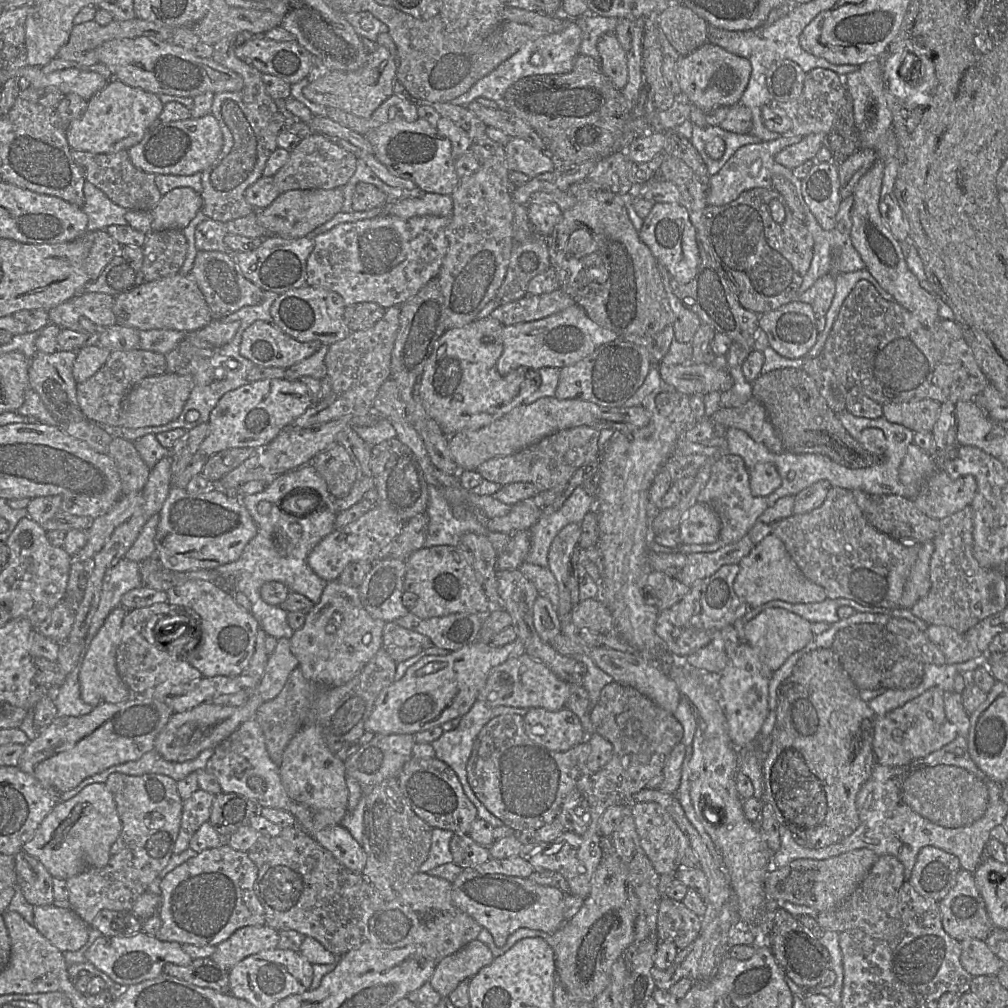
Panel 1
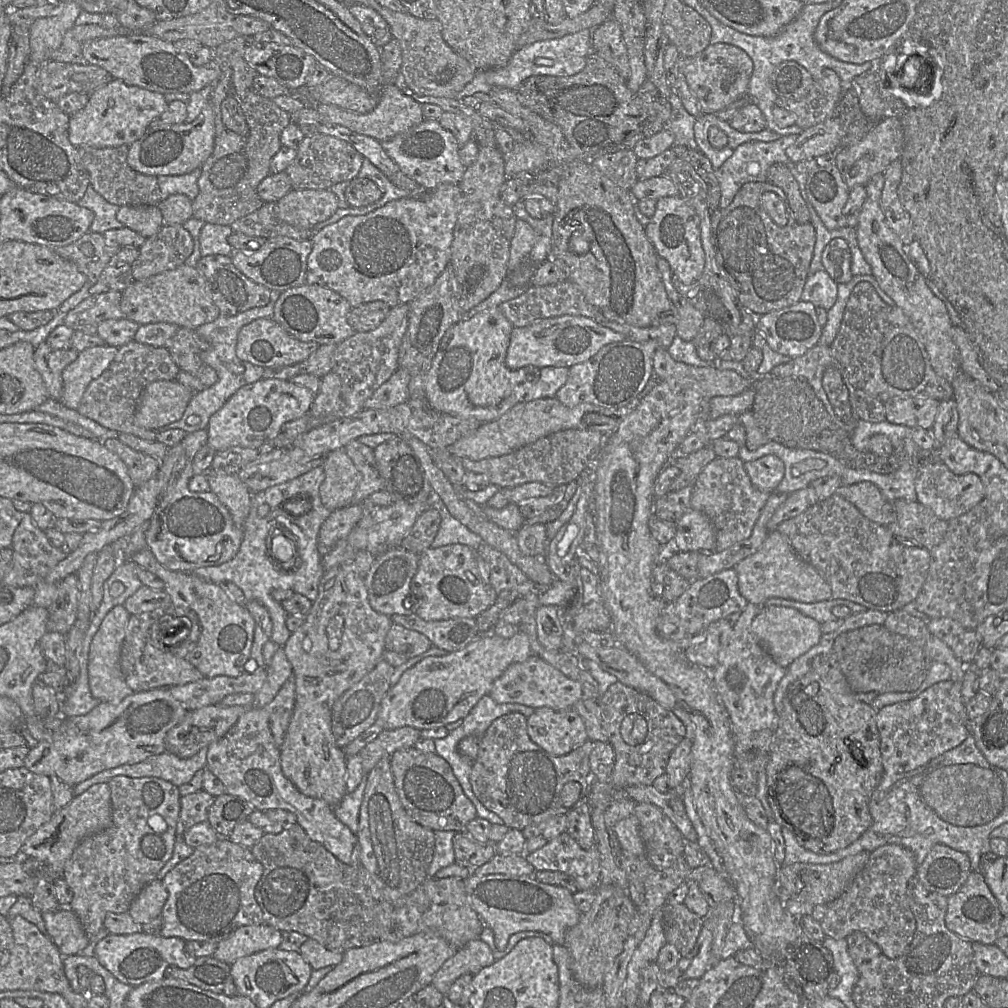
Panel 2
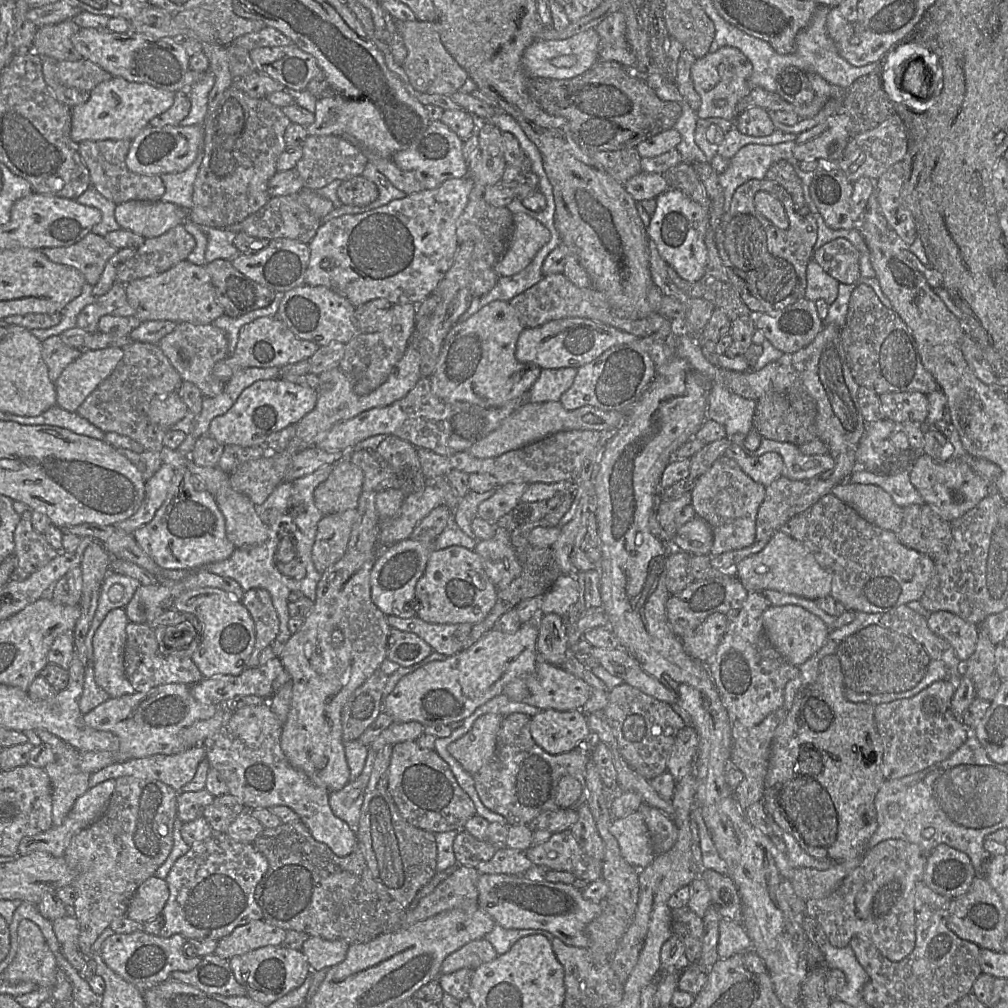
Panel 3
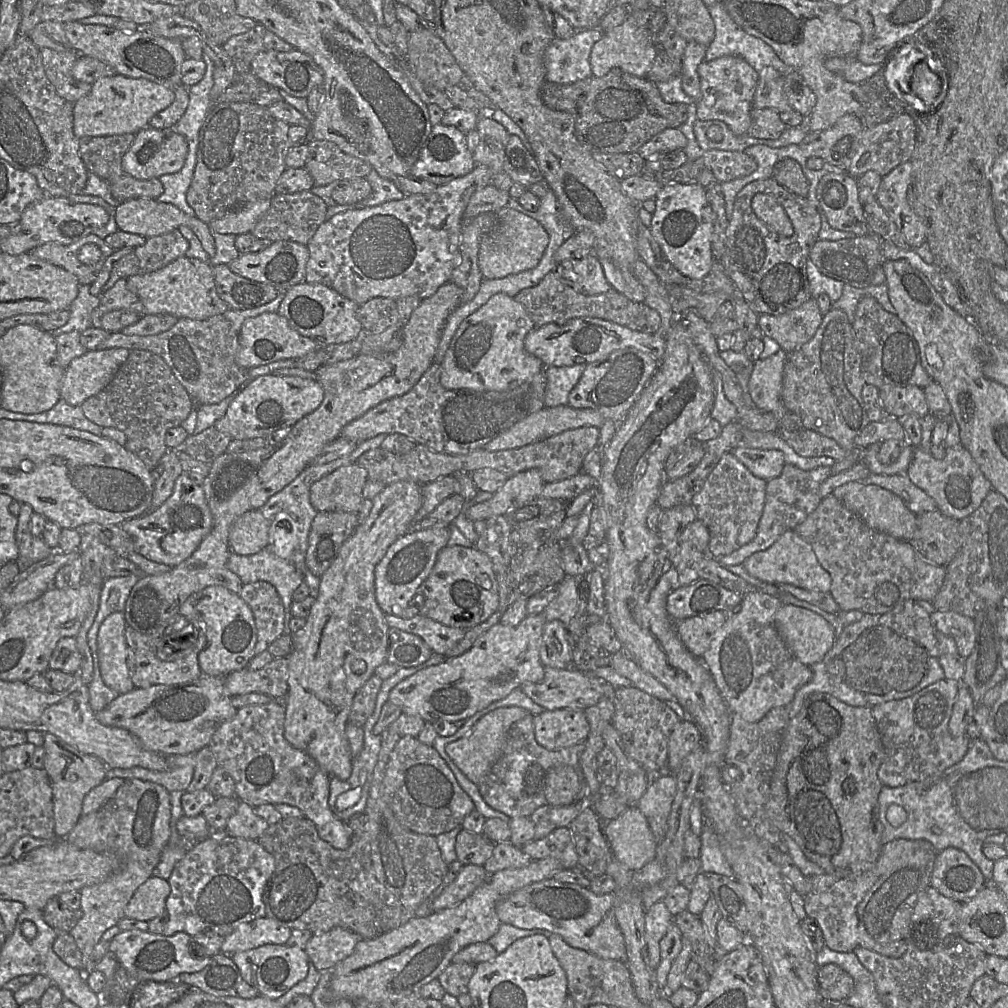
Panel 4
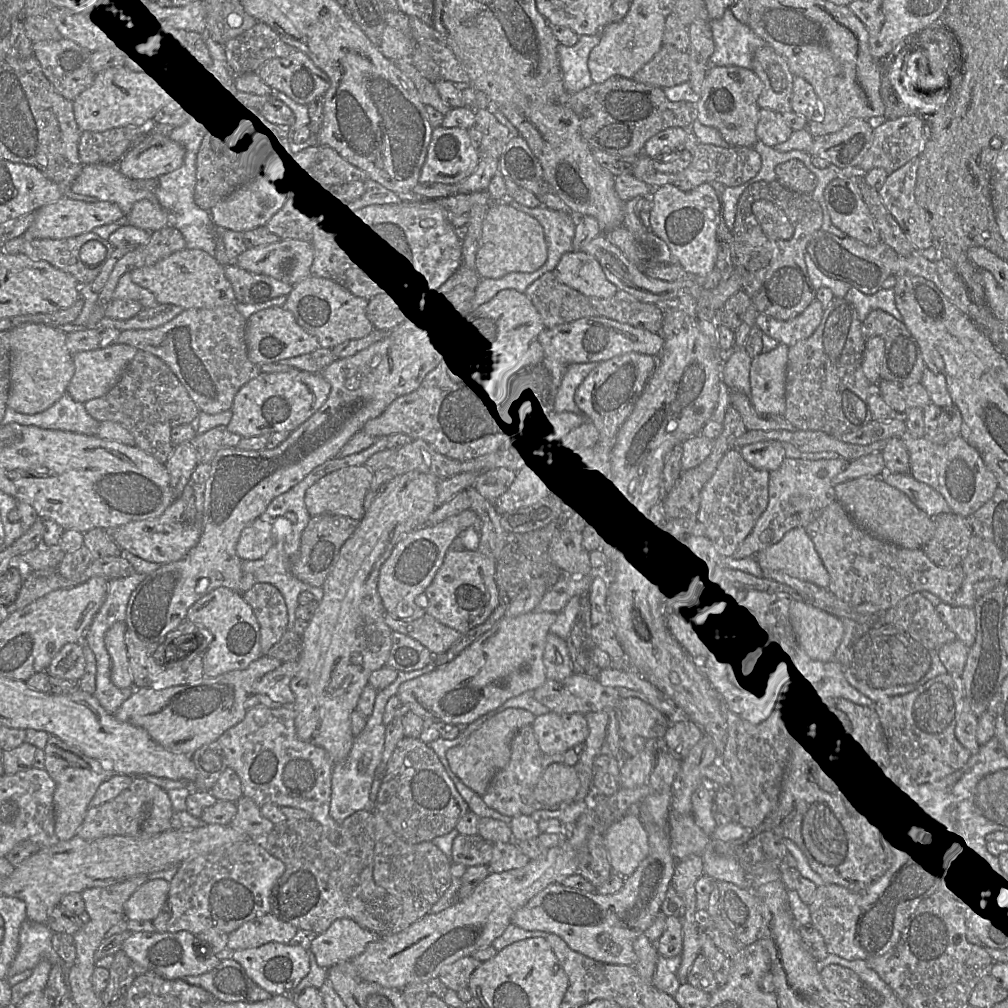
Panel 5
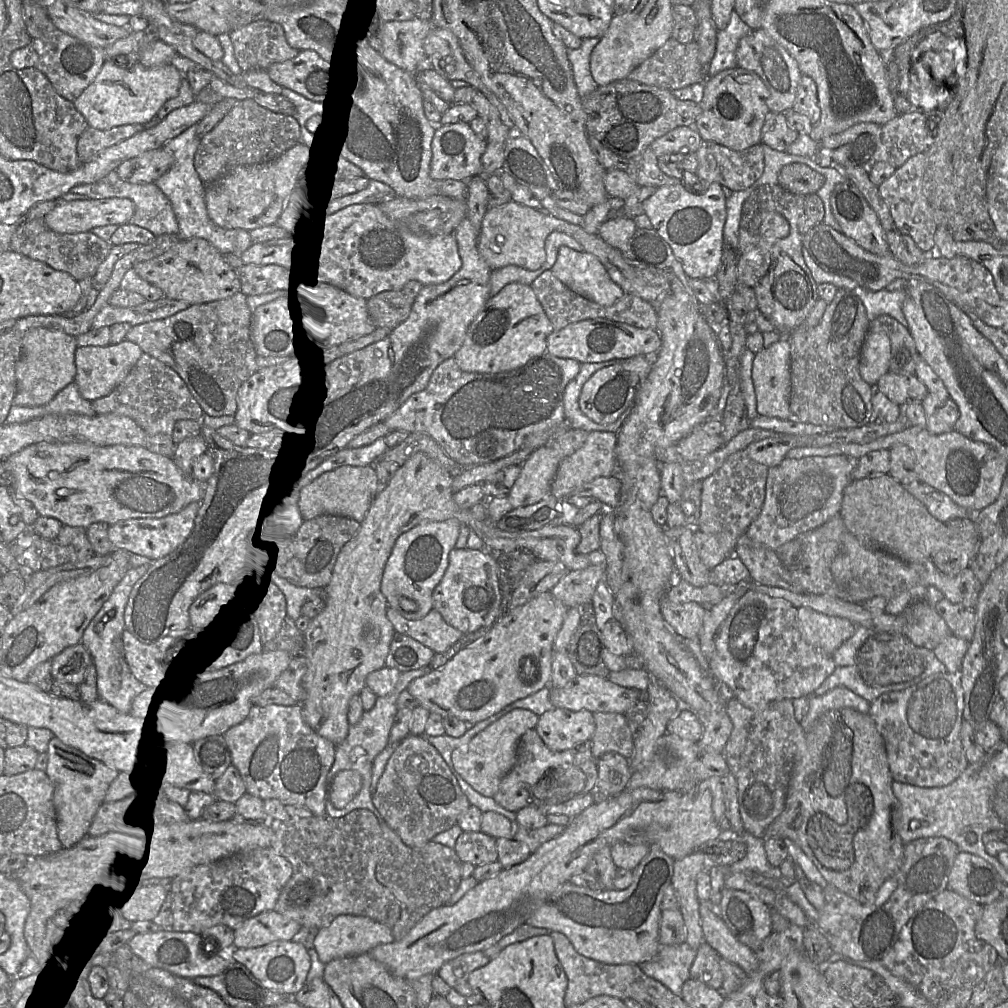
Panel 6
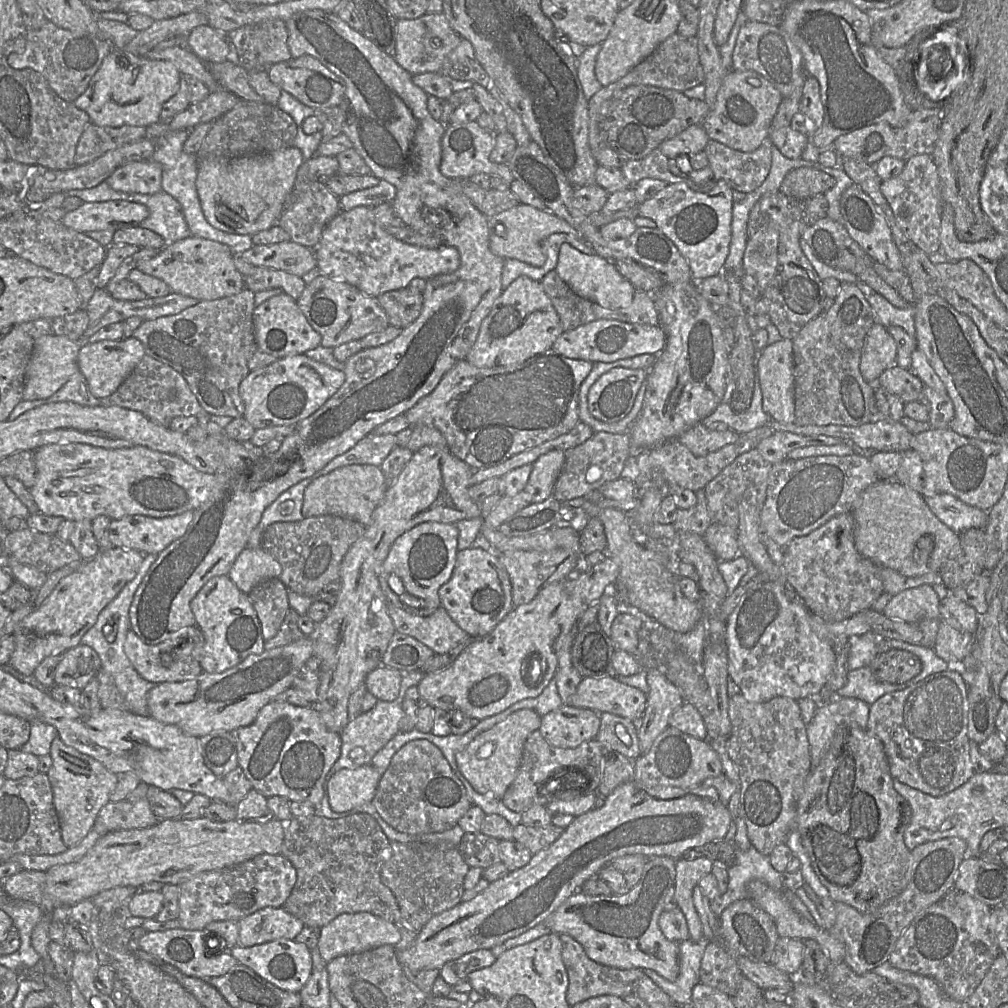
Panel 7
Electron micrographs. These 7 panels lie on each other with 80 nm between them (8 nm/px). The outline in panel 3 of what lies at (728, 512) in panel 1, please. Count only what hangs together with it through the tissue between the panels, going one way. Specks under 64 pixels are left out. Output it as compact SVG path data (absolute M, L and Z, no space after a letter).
M724 454L697 481L691 501L696 516L704 519L713 532L710 556L751 545L756 536L756 518L765 498L765 488L749 477L733 459Z

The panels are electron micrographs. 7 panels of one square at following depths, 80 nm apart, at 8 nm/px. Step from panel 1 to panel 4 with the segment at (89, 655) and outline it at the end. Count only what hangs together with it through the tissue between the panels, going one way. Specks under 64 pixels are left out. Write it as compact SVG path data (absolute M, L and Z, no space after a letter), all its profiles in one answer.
M113 612L100 625L97 650L101 677L106 686L119 694L133 690L134 684L127 667L127 643L124 612Z

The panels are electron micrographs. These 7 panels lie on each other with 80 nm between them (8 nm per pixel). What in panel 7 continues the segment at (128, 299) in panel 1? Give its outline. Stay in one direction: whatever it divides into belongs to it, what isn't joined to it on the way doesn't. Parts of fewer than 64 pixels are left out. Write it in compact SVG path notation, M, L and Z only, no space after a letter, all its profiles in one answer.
M196 236L166 244L156 256L140 261L136 268L164 281L172 292L198 301L232 296L245 288L244 277L235 267L231 249L220 242Z

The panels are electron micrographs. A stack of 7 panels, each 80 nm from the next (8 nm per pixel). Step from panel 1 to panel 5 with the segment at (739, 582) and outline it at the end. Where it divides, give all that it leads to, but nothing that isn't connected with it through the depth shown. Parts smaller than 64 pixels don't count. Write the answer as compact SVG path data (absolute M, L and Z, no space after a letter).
M805 528L790 530L777 544L753 557L762 570L781 571L822 589L829 586L830 575Z

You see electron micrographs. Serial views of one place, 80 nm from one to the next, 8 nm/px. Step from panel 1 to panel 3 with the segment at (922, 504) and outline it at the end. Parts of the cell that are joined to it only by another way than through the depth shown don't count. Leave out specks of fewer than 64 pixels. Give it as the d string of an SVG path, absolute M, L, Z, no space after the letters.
M924 452L911 465L909 475L912 485L918 490L925 504L949 522L966 514L994 490L964 460L937 462Z

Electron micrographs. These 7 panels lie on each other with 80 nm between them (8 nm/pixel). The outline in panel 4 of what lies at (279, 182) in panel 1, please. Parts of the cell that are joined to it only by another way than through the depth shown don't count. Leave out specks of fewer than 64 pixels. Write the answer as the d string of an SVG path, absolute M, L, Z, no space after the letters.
M327 140L308 142L309 154L304 168L314 180L314 186L324 186L335 180L364 177L372 166L360 158L343 152Z

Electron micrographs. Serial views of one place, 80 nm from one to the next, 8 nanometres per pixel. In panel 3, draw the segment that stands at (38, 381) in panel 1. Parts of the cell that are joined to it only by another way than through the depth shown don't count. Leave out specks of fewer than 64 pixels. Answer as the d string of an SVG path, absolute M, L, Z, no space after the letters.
M60 335L50 336L42 342L42 359L48 368L49 379L55 383L61 372L84 349L76 349L63 343Z

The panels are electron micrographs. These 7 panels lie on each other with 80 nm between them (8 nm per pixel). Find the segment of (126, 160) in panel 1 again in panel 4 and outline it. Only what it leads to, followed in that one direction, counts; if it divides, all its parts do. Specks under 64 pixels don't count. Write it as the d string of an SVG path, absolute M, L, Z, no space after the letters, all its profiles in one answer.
M126 133L112 136L87 136L79 140L80 157L87 170L106 181L113 198L120 203L136 198L157 199L164 192L164 186L159 178L140 180L123 170L123 156L133 144L135 137L134 133Z

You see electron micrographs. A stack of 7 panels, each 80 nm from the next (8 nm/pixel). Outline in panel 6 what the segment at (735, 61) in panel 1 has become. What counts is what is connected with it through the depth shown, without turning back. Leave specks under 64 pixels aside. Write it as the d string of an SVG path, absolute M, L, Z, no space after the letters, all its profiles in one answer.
M735 67L726 69L704 82L702 113L696 119L695 128L704 141L713 141L735 151L742 151L761 143L761 130L770 112L766 99L769 90L753 71Z

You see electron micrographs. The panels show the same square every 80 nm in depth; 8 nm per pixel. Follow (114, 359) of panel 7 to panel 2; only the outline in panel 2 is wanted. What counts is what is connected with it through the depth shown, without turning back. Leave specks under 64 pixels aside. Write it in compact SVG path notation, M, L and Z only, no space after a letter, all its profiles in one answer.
M108 345L79 352L77 359L62 372L63 394L60 403L77 410L88 385L109 367L117 352L117 347Z

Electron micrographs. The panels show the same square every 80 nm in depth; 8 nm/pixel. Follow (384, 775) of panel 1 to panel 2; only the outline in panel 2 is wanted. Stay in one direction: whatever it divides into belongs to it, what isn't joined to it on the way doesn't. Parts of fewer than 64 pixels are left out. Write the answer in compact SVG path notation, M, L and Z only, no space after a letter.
M403 726L380 732L358 753L364 775L368 775L382 758L391 757L396 750L412 747L420 738L420 731L414 727Z

